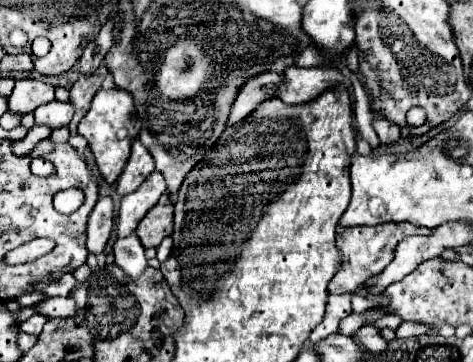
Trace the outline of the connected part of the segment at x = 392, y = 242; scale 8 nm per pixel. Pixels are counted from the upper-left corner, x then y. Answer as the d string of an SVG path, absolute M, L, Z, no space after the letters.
M385 223L385 225L377 225L377 227L347 227L341 229L337 235L337 249L339 249L339 261L341 261L341 269L335 273L335 277L329 281L329 293L357 293L357 295L373 295L371 291L363 289L363 283L381 273L389 259L393 259L395 247L399 241L403 241L403 237L409 235L425 235L431 229L425 227L415 227L411 223Z

